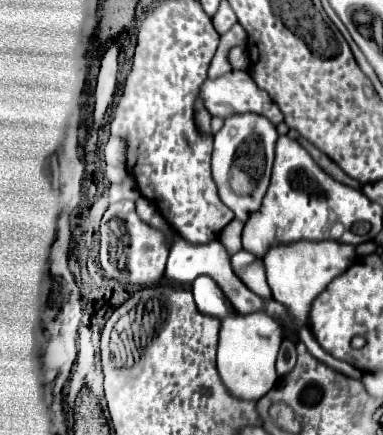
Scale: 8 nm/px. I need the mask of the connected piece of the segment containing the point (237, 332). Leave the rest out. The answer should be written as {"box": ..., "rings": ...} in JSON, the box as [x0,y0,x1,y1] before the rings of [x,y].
{"box":[191,276,283,400],"rings":[[[205,276],[197,278],[191,288],[193,288],[197,308],[203,314],[215,316],[221,320],[219,346],[217,346],[217,368],[219,368],[223,384],[229,388],[231,394],[235,394],[241,400],[259,400],[277,382],[275,358],[283,342],[283,328],[275,322],[275,318],[271,318],[263,310],[255,314],[245,314],[245,316],[237,314],[231,308],[231,304],[223,298],[223,292],[217,288],[217,284],[211,278],[205,278]]]}

